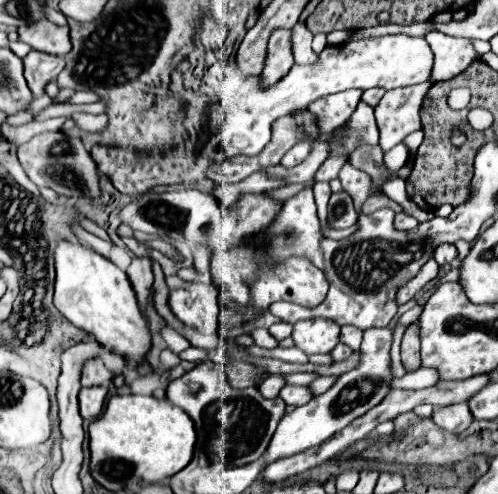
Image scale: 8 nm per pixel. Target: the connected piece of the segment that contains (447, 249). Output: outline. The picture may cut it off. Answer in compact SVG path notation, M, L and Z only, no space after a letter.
M450 243L438 245L438 247L436 247L436 253L434 253L434 261L436 261L438 265L454 263L454 261L456 261L456 247L450 245Z

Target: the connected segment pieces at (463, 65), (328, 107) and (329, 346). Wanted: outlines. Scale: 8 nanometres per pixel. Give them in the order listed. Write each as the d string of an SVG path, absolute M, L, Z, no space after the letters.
M432 31L426 35L426 41L430 43L434 51L434 65L432 65L432 77L430 83L438 81L448 81L456 77L460 71L468 69L472 61L480 59L474 45L470 39L458 39L458 37L448 37L444 33Z
M350 89L340 93L328 95L320 98L320 101L314 101L310 105L310 111L320 115L320 129L322 131L330 131L330 129L338 129L344 125L344 121L350 119L350 115L354 113L356 105L360 103L363 93L361 89Z
M308 319L294 323L292 339L298 349L302 349L306 355L314 353L330 353L338 345L340 325L336 321L328 319Z

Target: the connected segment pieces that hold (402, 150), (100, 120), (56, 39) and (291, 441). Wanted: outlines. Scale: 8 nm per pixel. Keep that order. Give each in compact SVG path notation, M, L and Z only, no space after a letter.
M396 145L394 149L390 149L388 153L386 153L386 161L388 161L388 165L392 165L392 167L404 167L406 165L406 161L408 161L408 157L410 157L410 151L406 149L406 145Z
M74 113L72 119L76 121L76 125L88 133L100 133L106 129L108 125L108 117L106 115L88 115L88 113Z
M48 19L20 27L18 35L20 35L20 41L28 43L32 49L42 51L42 53L64 57L68 55L68 49L72 49L68 27L54 25Z
M390 327L368 329L364 333L364 341L360 347L358 365L352 371L342 373L326 393L310 399L306 405L296 407L292 413L284 415L266 453L264 453L264 459L268 463L272 463L276 459L290 457L290 455L302 453L304 449L316 447L316 445L324 443L326 439L330 439L340 429L344 429L346 425L350 425L356 417L360 417L366 411L370 411L372 407L376 407L392 389L390 383L394 377L392 377L392 369L390 369L390 345L392 345L392 329Z

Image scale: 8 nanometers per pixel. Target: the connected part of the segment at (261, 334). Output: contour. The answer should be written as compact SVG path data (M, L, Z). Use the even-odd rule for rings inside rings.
M254 329L252 331L252 339L254 339L254 345L258 345L262 349L278 347L278 341L268 333L268 329Z

